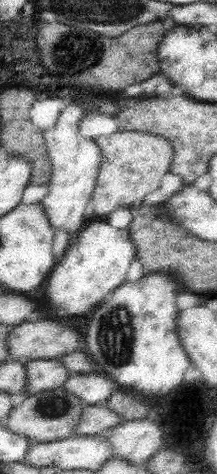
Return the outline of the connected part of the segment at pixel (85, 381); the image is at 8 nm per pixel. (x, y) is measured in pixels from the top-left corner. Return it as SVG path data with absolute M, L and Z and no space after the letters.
M74 374L68 376L68 380L62 384L64 392L70 392L72 396L80 398L80 402L84 402L86 406L98 406L104 404L108 400L108 396L118 390L118 386L114 386L112 380L108 380L102 374Z

